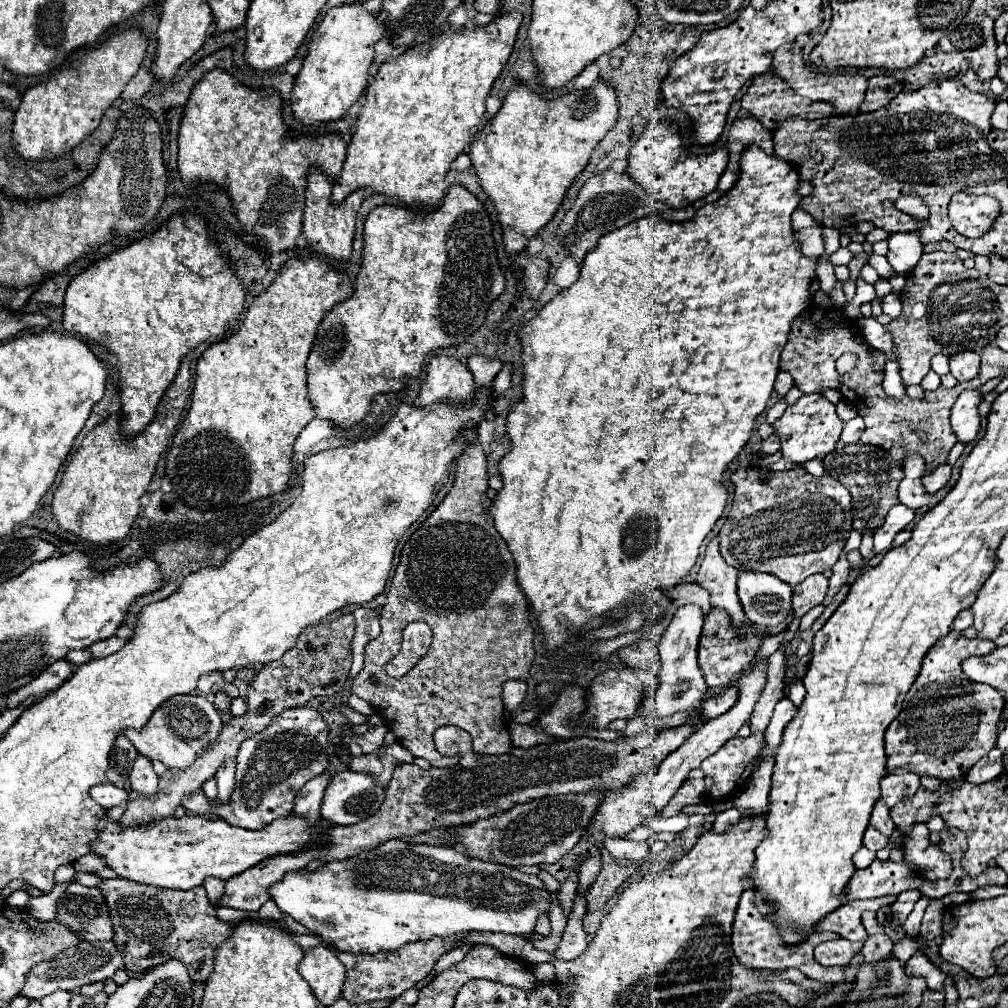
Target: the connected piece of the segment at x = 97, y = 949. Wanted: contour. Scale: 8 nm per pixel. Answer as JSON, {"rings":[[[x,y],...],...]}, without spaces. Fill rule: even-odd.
{"rings":[[[112,940],[110,942],[82,942],[76,948],[68,948],[60,952],[56,958],[48,962],[36,964],[26,976],[26,986],[22,994],[32,1000],[40,1000],[56,990],[76,992],[86,984],[112,978],[118,970],[124,970],[124,954],[120,954],[120,946],[116,946]]]}

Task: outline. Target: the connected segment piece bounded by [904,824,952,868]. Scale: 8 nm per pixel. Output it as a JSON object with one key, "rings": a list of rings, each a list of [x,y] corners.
{"rings":[[[926,824],[912,826],[910,834],[904,836],[904,856],[912,862],[912,858],[918,858],[918,862],[926,862],[928,868],[952,868],[950,856],[938,850],[928,842],[930,830]]]}

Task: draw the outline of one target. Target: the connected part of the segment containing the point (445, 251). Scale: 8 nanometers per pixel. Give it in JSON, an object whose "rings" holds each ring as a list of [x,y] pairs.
{"rings":[[[452,186],[444,198],[444,204],[434,210],[434,212],[412,212],[406,210],[402,206],[378,206],[374,208],[364,224],[364,250],[362,250],[362,266],[358,272],[358,278],[354,282],[354,294],[338,304],[336,308],[332,308],[332,312],[326,314],[326,318],[322,320],[318,332],[316,332],[316,340],[312,346],[312,352],[308,356],[306,368],[308,368],[308,398],[312,402],[312,408],[316,412],[316,418],[322,420],[330,420],[336,428],[340,430],[348,430],[354,428],[356,424],[360,424],[372,408],[372,400],[376,394],[384,394],[384,392],[398,392],[402,388],[408,386],[410,378],[418,378],[424,366],[424,358],[438,350],[438,348],[448,348],[448,346],[456,346],[466,342],[484,322],[486,310],[490,308],[490,304],[504,292],[504,274],[498,266],[496,260],[496,248],[494,248],[494,238],[492,238],[492,222],[488,218],[488,212],[484,212],[484,206],[462,186]]]}

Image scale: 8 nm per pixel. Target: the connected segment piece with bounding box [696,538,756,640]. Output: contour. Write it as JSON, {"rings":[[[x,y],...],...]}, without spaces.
{"rings":[[[716,538],[710,540],[696,576],[696,582],[700,588],[710,592],[712,608],[726,610],[732,622],[732,630],[738,634],[740,640],[746,640],[756,636],[756,632],[754,632],[754,624],[748,622],[748,616],[740,606],[738,594],[736,594],[736,580],[738,580],[738,570],[724,562],[718,550],[718,540]]]}

